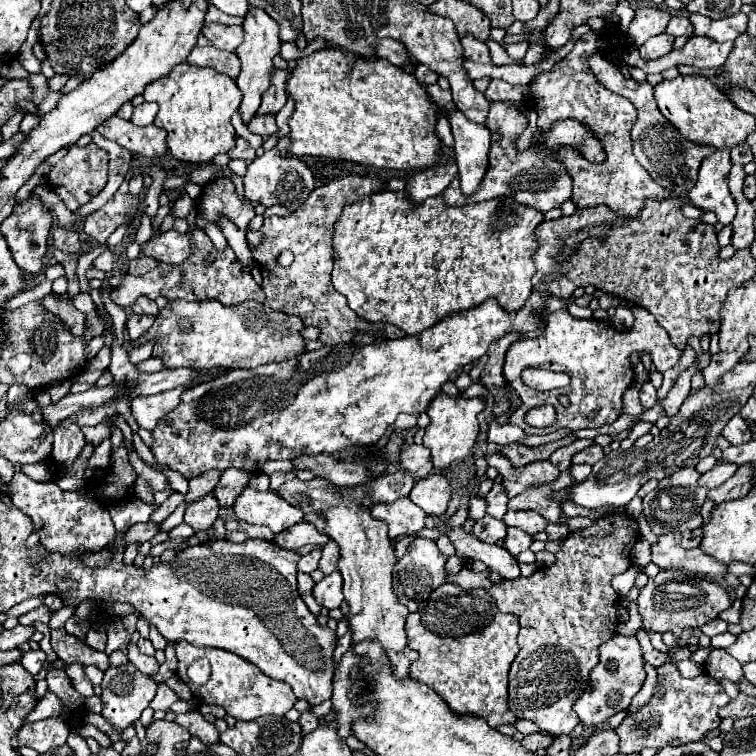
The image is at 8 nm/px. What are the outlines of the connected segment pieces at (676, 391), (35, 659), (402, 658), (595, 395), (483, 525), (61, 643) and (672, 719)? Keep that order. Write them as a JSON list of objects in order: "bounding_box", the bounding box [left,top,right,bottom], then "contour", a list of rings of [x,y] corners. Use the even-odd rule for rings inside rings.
[{"bounding_box":[659,364,699,418],"contour":[[[693,364],[693,366],[689,368],[689,372],[683,372],[683,374],[677,378],[677,382],[673,384],[673,388],[667,392],[667,396],[659,402],[659,404],[663,406],[663,410],[665,410],[665,416],[671,418],[671,416],[675,416],[675,414],[679,412],[683,400],[687,398],[689,390],[691,390],[691,376],[693,376],[697,370],[699,370],[699,368]]]},{"bounding_box":[19,650,45,676],"contour":[[[29,650],[29,652],[25,652],[25,654],[21,656],[21,660],[19,660],[19,664],[21,664],[29,674],[33,674],[33,676],[41,670],[43,662],[45,662],[45,652],[43,652],[43,650]]]},{"bounding_box":[387,646,417,676],"contour":[[[405,646],[401,652],[391,650],[391,652],[387,652],[387,654],[389,654],[389,660],[391,660],[391,664],[393,664],[397,676],[407,676],[411,662],[417,658],[415,650],[411,650],[409,646]]]},{"bounding_box":[503,306,681,434],"contour":[[[633,306],[633,316],[635,324],[631,330],[615,330],[607,322],[599,320],[577,320],[573,318],[567,310],[551,312],[547,316],[547,326],[539,338],[521,338],[511,344],[505,356],[505,366],[503,366],[503,376],[505,382],[517,392],[521,398],[521,406],[511,412],[509,424],[519,426],[525,434],[551,434],[561,428],[569,430],[581,430],[581,428],[601,428],[605,424],[613,424],[621,414],[623,414],[623,392],[631,386],[633,382],[633,366],[631,366],[631,354],[643,356],[649,354],[651,360],[655,362],[659,372],[665,372],[677,364],[681,358],[681,352],[673,346],[669,340],[669,334],[657,324],[653,314],[647,308]],[[525,368],[543,368],[551,372],[565,372],[571,376],[571,384],[561,390],[549,390],[549,392],[537,392],[523,384],[521,372]],[[559,394],[567,394],[571,404],[563,408],[557,400]],[[543,404],[553,404],[557,410],[557,422],[549,428],[531,428],[525,424],[525,412],[543,406]],[[593,410],[597,412],[595,420],[589,420],[587,414]]]},{"bounding_box":[473,516,507,544],"contour":[[[483,516],[483,520],[477,520],[473,528],[473,536],[477,536],[487,544],[497,544],[499,540],[505,538],[505,534],[507,526],[503,524],[503,520],[495,520],[491,516]]]},{"bounding_box":[51,630,109,672],"contour":[[[51,630],[51,644],[65,664],[93,664],[103,672],[109,668],[109,656],[105,652],[95,652],[93,648],[87,648],[87,644],[81,644],[79,638],[67,634],[65,630]]]},{"bounding_box":[615,662,729,754],"contour":[[[667,662],[657,668],[657,680],[659,680],[659,692],[653,694],[645,706],[641,706],[635,712],[629,712],[627,718],[615,728],[615,732],[621,738],[619,752],[623,754],[641,752],[651,746],[665,748],[665,746],[681,746],[687,742],[699,742],[705,738],[707,732],[715,730],[721,722],[717,712],[729,702],[729,696],[715,678],[701,674],[697,678],[687,680],[679,674],[673,662]]]}]

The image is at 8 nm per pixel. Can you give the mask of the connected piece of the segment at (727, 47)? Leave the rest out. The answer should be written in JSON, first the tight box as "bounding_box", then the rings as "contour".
{"bounding_box":[622,36,733,74],"contour":[[[691,36],[681,50],[675,50],[657,60],[642,59],[638,50],[633,48],[623,53],[622,59],[628,66],[641,68],[646,74],[656,74],[679,64],[691,64],[697,68],[717,68],[725,64],[731,50],[733,42],[719,44],[707,36]]]}

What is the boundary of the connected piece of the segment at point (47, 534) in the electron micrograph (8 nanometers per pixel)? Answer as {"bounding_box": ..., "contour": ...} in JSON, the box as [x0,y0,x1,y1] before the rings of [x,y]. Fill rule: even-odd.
{"bounding_box":[9,472,115,554],"contour":[[[15,472],[9,488],[15,488],[13,498],[15,494],[19,494],[15,498],[15,504],[19,504],[19,508],[33,518],[35,532],[39,534],[41,544],[51,552],[61,552],[61,554],[69,554],[75,550],[95,552],[103,550],[115,538],[115,526],[111,522],[109,510],[97,500],[83,498],[77,492],[65,492],[57,484],[35,482],[23,472]]]}

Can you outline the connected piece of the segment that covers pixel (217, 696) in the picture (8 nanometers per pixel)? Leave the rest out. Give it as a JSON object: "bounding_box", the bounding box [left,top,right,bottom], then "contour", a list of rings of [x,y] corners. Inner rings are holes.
{"bounding_box":[175,642,297,720],"contour":[[[179,642],[179,644],[175,644],[175,656],[179,660],[177,676],[191,688],[193,696],[199,702],[205,702],[205,704],[223,706],[227,710],[227,714],[237,718],[237,720],[255,720],[255,718],[265,716],[265,714],[275,714],[275,716],[279,714],[279,716],[283,716],[297,702],[297,698],[295,698],[295,694],[293,694],[289,684],[277,682],[277,680],[265,676],[255,664],[251,664],[245,658],[239,658],[237,654],[231,654],[227,650],[219,650],[219,648],[195,648],[191,644]],[[199,658],[207,658],[211,662],[211,668],[213,668],[211,680],[205,686],[197,686],[197,684],[193,684],[187,678],[187,666],[193,660],[199,660]]]}

